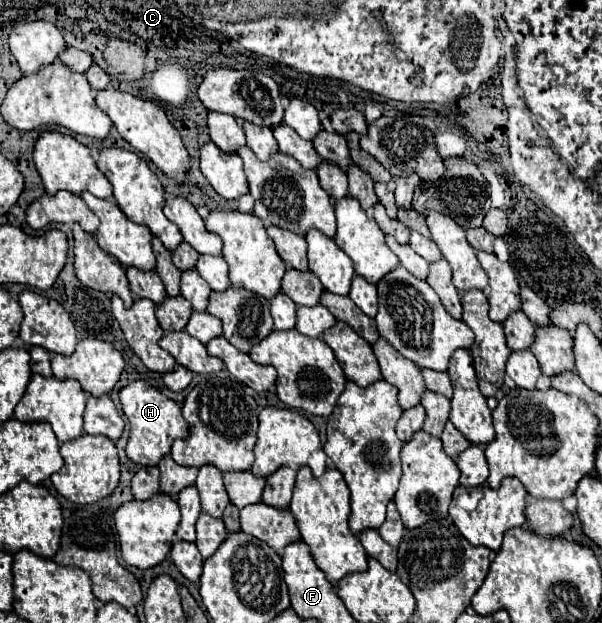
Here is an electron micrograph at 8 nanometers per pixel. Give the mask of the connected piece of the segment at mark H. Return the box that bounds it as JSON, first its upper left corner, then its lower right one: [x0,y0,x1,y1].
[119,380,189,466]

